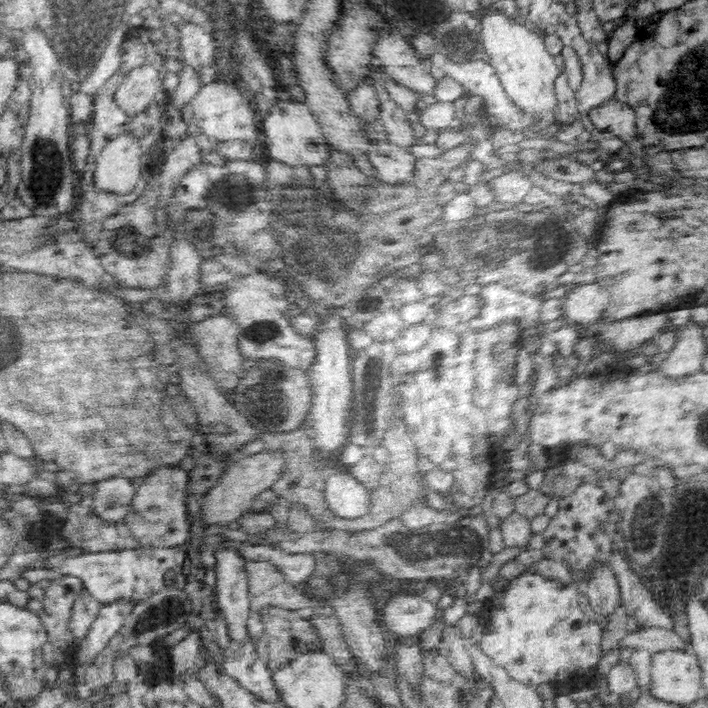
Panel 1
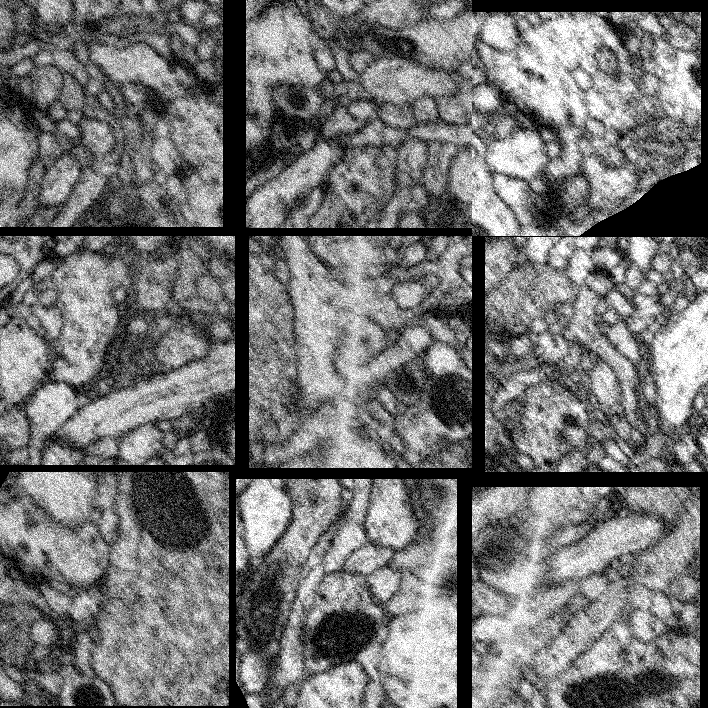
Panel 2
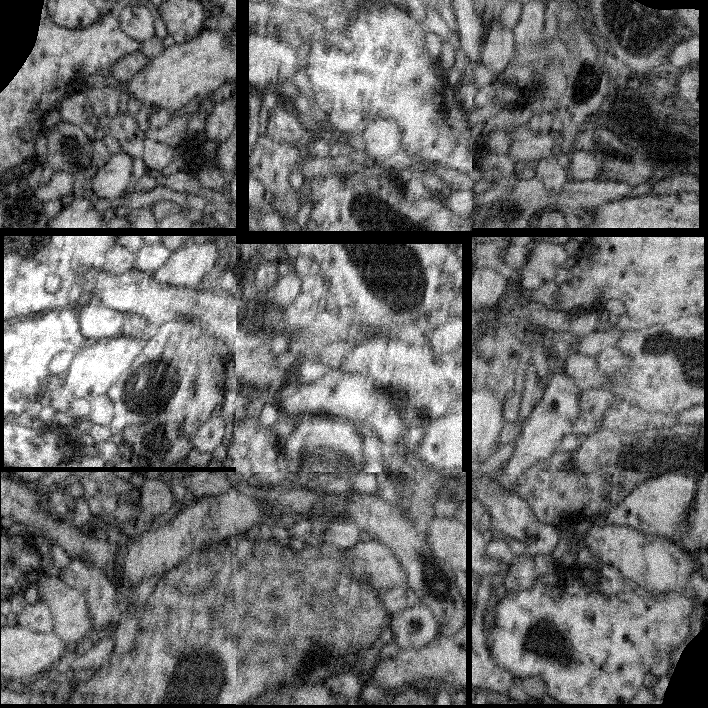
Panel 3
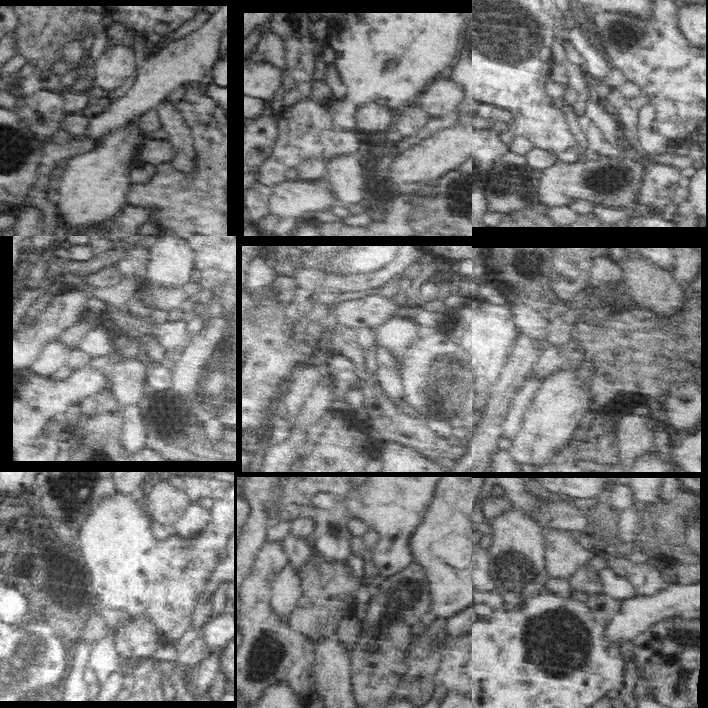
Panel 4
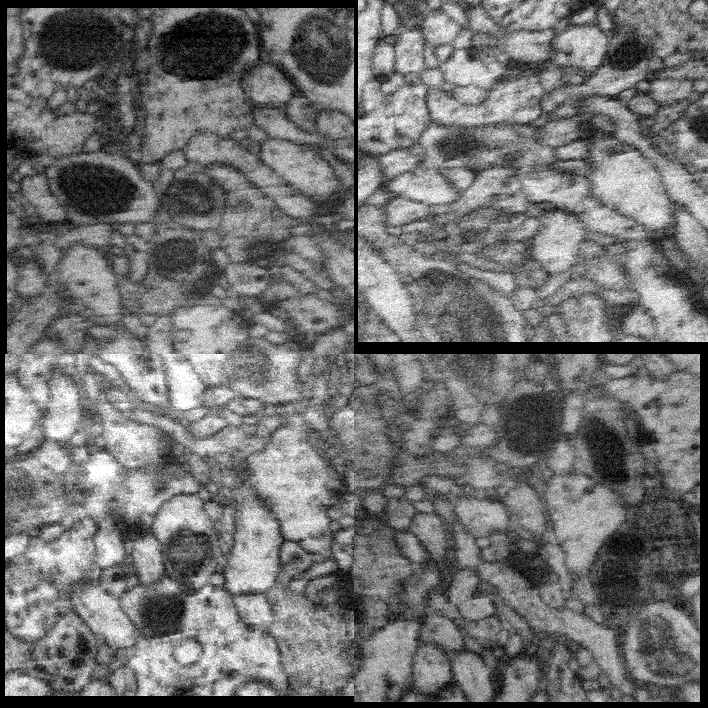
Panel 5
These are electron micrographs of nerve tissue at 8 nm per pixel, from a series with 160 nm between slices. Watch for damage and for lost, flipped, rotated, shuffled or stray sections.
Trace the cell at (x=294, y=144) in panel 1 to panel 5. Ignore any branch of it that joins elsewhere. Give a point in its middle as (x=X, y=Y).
(x=268, y=88)

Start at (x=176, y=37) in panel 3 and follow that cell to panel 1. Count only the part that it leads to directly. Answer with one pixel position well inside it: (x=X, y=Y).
(x=617, y=118)

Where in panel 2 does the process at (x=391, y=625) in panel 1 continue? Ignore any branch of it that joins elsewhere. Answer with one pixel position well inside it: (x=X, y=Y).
(x=391, y=524)

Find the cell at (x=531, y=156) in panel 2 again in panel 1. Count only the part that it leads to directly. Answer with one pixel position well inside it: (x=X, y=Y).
(x=685, y=359)

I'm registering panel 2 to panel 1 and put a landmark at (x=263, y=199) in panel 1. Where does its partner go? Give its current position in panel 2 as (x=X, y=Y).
(x=455, y=424)

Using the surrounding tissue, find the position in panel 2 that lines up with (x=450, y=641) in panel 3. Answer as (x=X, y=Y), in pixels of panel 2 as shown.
(x=307, y=2)

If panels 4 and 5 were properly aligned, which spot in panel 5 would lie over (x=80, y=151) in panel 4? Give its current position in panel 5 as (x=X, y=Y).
(x=630, y=136)

